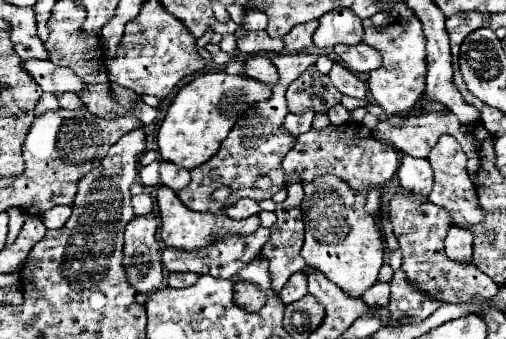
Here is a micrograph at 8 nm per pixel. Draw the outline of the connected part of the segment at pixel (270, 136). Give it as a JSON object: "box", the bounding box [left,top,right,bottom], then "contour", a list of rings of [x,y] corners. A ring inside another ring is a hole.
{"box":[177,54,317,214],"contour":[[[277,54],[273,56],[273,64],[277,66],[279,70],[279,84],[277,86],[271,86],[273,90],[273,96],[267,100],[267,102],[261,102],[259,106],[247,110],[235,124],[235,128],[229,132],[229,136],[225,138],[225,142],[221,144],[219,152],[209,158],[203,166],[197,166],[195,170],[191,170],[191,182],[189,186],[185,186],[183,190],[177,192],[179,200],[189,208],[189,210],[195,210],[195,212],[211,212],[211,214],[221,214],[225,212],[225,208],[229,204],[223,204],[223,206],[213,206],[209,208],[209,204],[205,206],[203,204],[203,188],[209,186],[209,190],[215,190],[217,186],[221,184],[227,184],[227,186],[233,186],[235,188],[235,194],[233,198],[271,198],[275,192],[279,192],[283,188],[283,172],[281,172],[281,160],[283,156],[287,154],[287,150],[291,150],[291,146],[295,146],[295,138],[289,136],[285,130],[283,130],[283,120],[287,116],[287,104],[285,104],[285,90],[287,86],[291,84],[291,80],[295,80],[299,74],[303,74],[303,70],[307,70],[307,66],[315,64],[317,56],[313,54]],[[261,174],[267,174],[271,176],[271,182],[273,186],[267,190],[267,192],[261,192],[261,190],[255,190],[253,188],[253,182],[257,176]]]}

